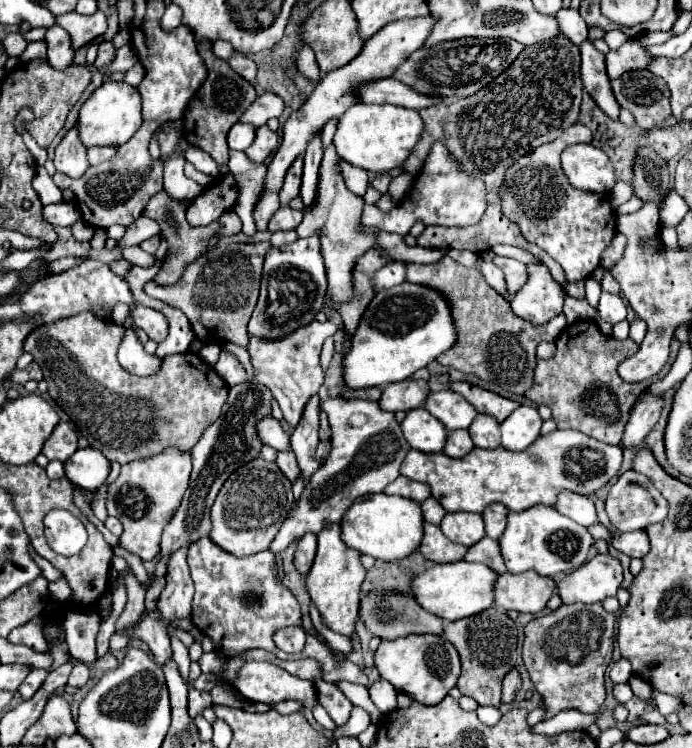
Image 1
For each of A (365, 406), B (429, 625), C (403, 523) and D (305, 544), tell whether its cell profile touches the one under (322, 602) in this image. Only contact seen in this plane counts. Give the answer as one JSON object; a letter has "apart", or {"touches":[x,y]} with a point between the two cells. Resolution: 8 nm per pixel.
{"A":{"touches":[327,522]},"B":{"touches":[359,606]},"C":{"touches":[346,543]},"D":{"touches":[315,555]}}

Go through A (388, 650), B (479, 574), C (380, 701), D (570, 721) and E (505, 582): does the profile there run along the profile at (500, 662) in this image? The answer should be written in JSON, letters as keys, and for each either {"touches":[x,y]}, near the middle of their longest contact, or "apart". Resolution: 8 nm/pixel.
{"A":{"touches":[458,656]},"B":{"touches":[470,615]},"C":"apart","D":"apart","E":{"touches":[500,608]}}

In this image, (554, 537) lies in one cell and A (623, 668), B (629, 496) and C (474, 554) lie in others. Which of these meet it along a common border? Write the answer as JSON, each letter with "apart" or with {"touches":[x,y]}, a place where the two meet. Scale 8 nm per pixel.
{"A":"apart","B":"apart","C":{"touches":[502,557]}}

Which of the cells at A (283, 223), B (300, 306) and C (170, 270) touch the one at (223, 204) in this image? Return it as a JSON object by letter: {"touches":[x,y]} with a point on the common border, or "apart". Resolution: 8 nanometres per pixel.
{"A":"apart","B":"apart","C":{"touches":[198,226]}}

